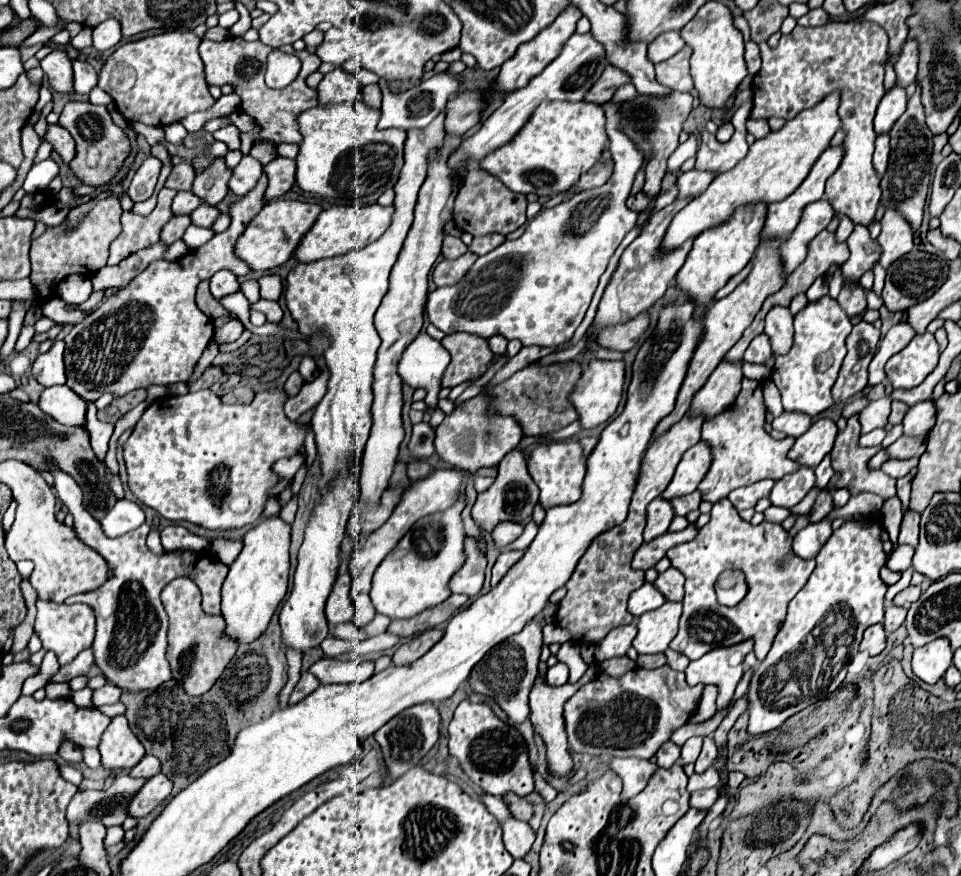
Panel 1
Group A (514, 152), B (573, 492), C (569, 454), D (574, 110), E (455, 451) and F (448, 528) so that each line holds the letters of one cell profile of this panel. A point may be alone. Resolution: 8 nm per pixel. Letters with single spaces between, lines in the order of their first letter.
A D
B C
E
F

